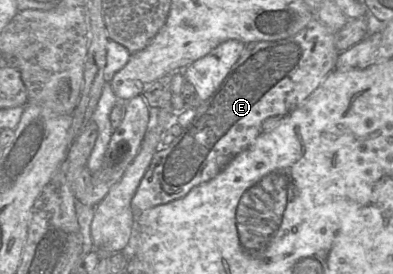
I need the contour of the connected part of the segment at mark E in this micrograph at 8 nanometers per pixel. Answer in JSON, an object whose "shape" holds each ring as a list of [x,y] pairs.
{"shape":[[[314,19],[306,28],[288,38],[246,44],[228,75],[212,95],[195,109],[194,118],[182,133],[169,146],[155,153],[131,201],[135,217],[155,206],[183,198],[194,187],[214,178],[257,139],[267,118],[286,116],[298,107],[335,69],[340,54],[334,43],[335,33]]]}

